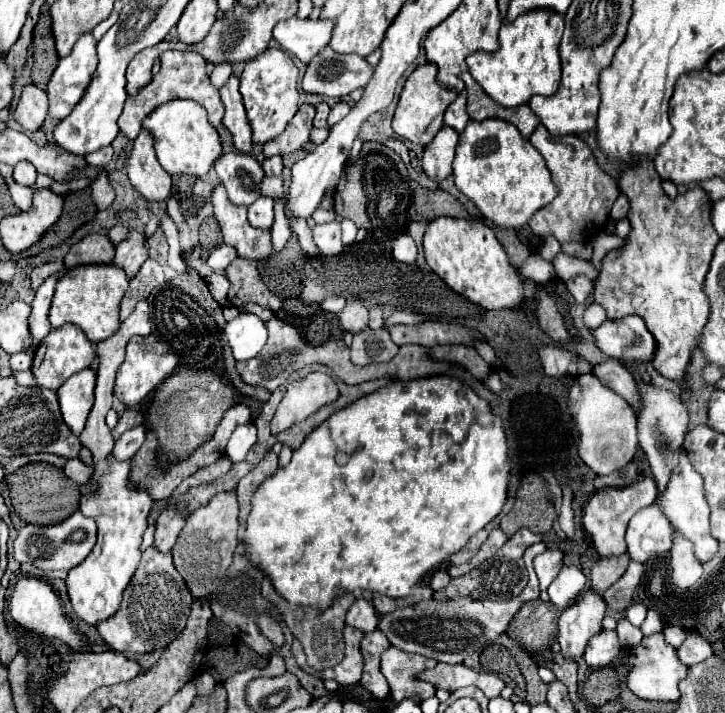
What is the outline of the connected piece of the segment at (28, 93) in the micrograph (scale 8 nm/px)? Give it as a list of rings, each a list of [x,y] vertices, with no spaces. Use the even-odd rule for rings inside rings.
[[[26,84],[22,88],[22,96],[12,116],[26,132],[36,132],[46,120],[46,108],[48,108],[46,92],[36,88],[34,84]]]

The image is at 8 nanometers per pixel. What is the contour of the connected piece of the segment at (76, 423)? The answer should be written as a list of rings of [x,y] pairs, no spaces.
[[[86,368],[70,376],[56,392],[62,418],[76,436],[84,430],[86,418],[92,410],[94,386],[96,386],[96,372],[92,368]]]

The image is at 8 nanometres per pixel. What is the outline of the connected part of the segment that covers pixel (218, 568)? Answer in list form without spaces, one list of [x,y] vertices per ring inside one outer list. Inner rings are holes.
[[[236,490],[220,492],[216,494],[208,504],[192,512],[186,520],[186,526],[182,528],[174,548],[174,566],[182,574],[188,590],[194,598],[206,598],[210,596],[218,582],[222,580],[226,568],[232,564],[234,550],[238,546],[238,500]]]

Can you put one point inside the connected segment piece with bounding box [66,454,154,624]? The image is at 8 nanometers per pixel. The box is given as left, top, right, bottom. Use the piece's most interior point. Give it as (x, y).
(95, 587)

